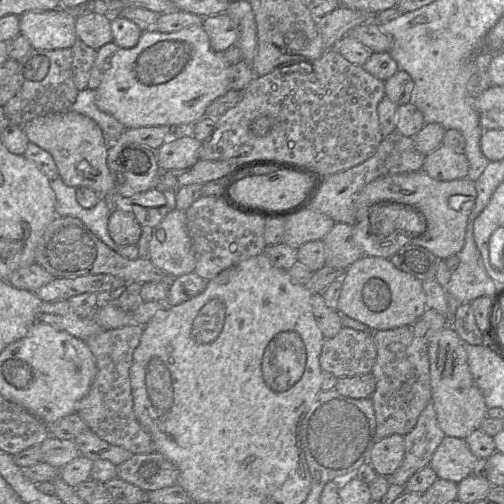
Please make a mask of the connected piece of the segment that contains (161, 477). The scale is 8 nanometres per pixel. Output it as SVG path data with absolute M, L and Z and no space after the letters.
M158 452L133 454L130 459L116 465L116 469L118 478L146 492L177 484L177 467Z

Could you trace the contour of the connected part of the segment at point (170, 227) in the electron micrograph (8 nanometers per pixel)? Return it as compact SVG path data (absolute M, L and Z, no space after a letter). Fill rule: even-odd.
M171 210L153 228L148 258L174 278L194 272L196 256L187 230L186 212Z

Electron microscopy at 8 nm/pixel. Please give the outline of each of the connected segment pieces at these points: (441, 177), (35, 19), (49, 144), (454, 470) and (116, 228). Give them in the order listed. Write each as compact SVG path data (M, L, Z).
M441 144L426 156L422 171L439 181L463 179L467 177L469 163L464 152L458 153Z
M66 9L52 11L30 11L19 17L20 34L28 39L32 48L54 50L71 48L77 40L76 16Z
M69 110L36 117L27 122L23 129L30 142L51 154L64 184L74 188L89 188L100 197L115 191L115 183L107 165L109 143L95 121Z
M445 436L434 452L429 466L438 478L458 484L472 474L477 459L465 439Z
M121 208L110 214L108 231L113 241L121 247L136 245L143 227L128 208Z

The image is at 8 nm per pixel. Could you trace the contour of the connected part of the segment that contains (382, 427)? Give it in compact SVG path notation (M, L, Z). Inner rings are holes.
M426 309L413 323L390 330L374 331L377 356L372 368L375 391L371 396L376 416L374 443L393 434L405 436L416 425L418 418L431 401L430 339L448 326L447 318Z

